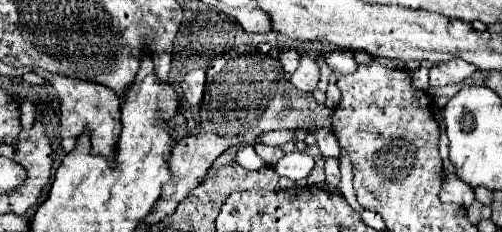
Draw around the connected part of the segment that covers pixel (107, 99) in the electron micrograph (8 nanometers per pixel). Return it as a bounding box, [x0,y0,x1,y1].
[45,71,121,159]

